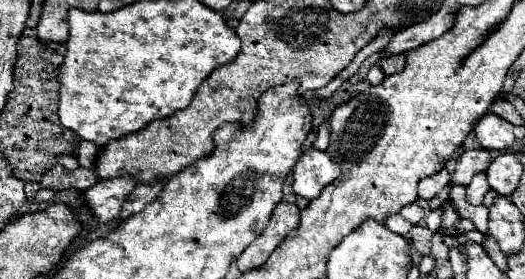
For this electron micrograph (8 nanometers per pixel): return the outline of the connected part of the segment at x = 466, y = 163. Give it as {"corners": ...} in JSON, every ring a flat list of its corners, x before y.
{"corners":[[477,149,477,151,465,151,457,165,455,165,455,173,453,173,453,185,469,185,471,177,475,173,487,171,487,167,491,165,493,155,487,149]]}

